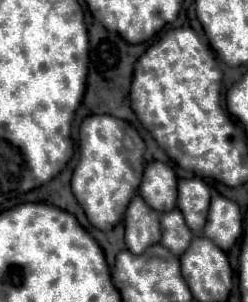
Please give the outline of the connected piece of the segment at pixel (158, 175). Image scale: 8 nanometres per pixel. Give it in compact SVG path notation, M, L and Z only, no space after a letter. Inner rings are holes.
M150 161L138 191L154 211L172 211L176 207L176 173L162 161Z

